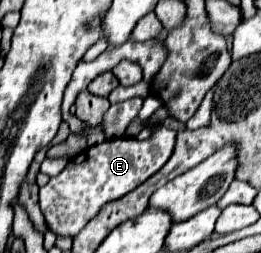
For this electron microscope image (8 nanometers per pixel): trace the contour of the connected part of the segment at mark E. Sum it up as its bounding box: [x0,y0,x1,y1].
[39,127,177,235]

